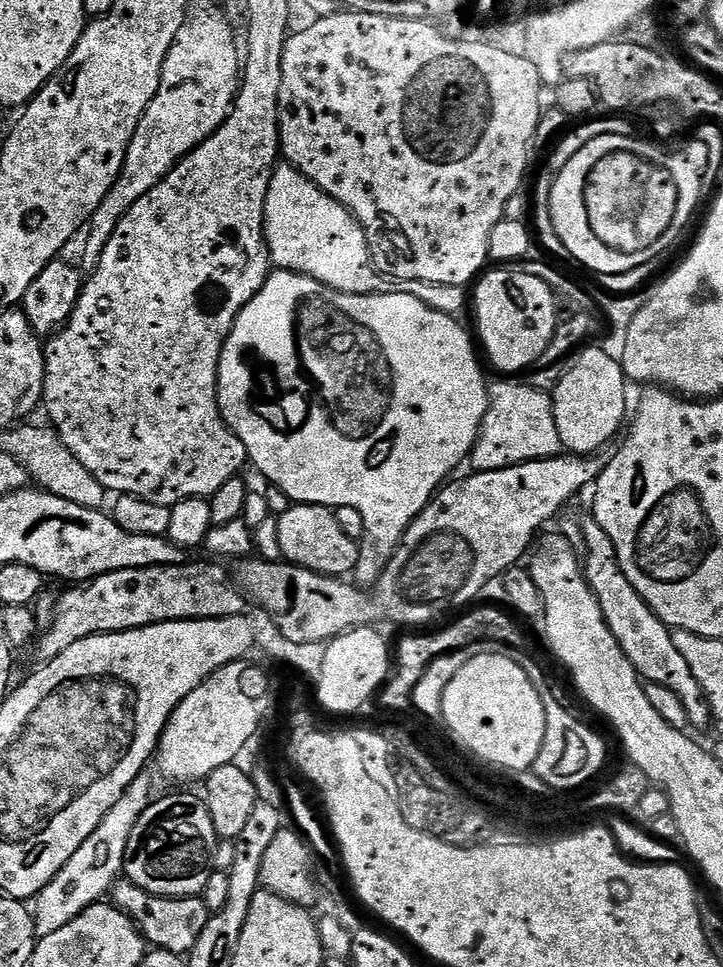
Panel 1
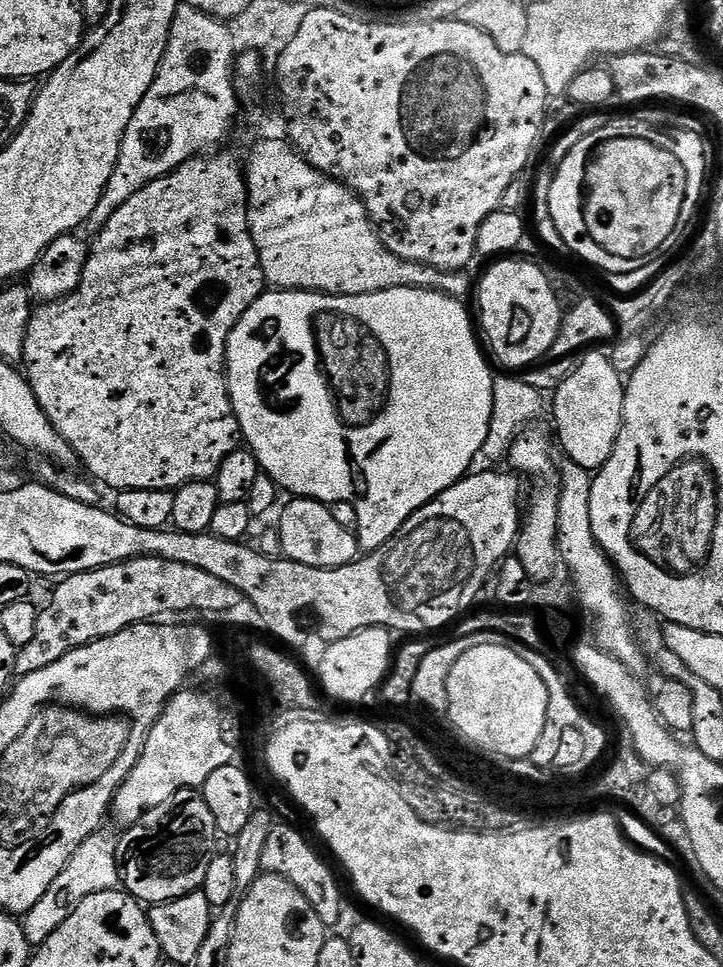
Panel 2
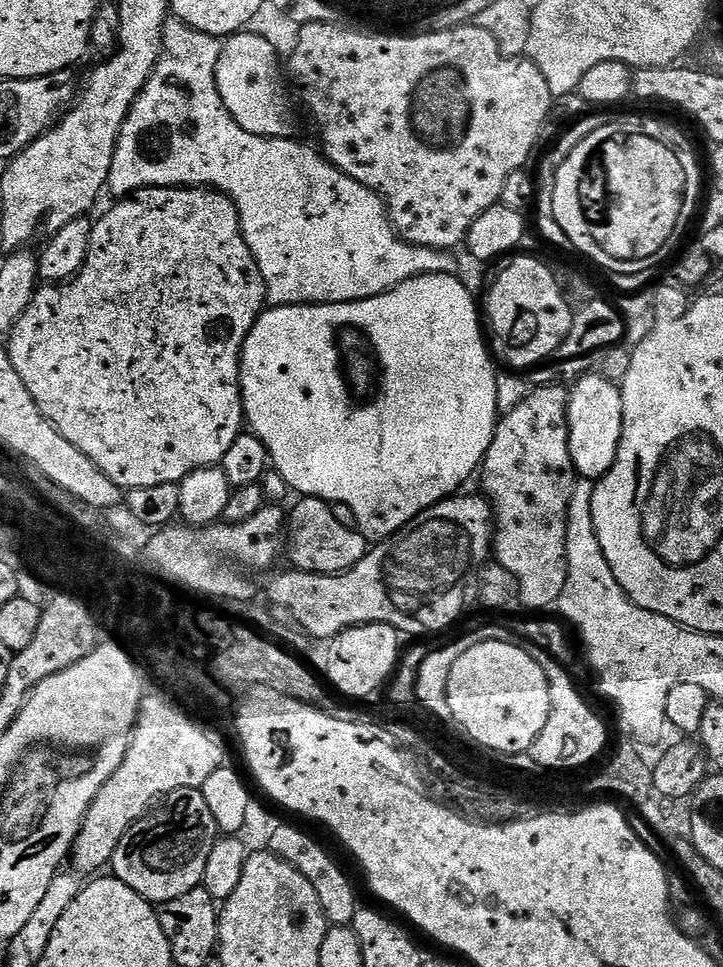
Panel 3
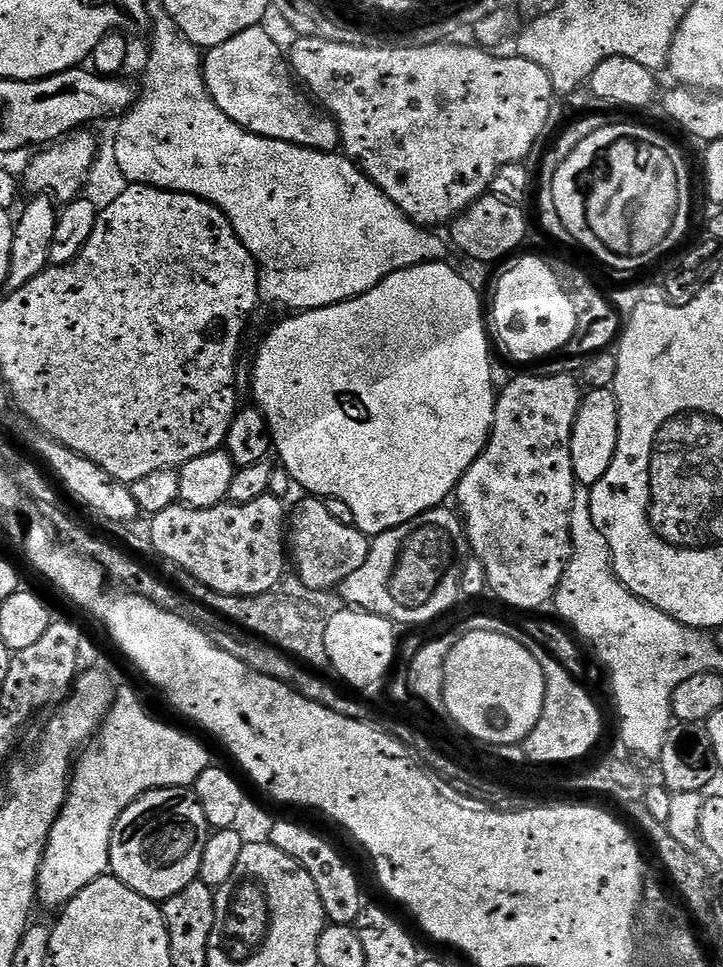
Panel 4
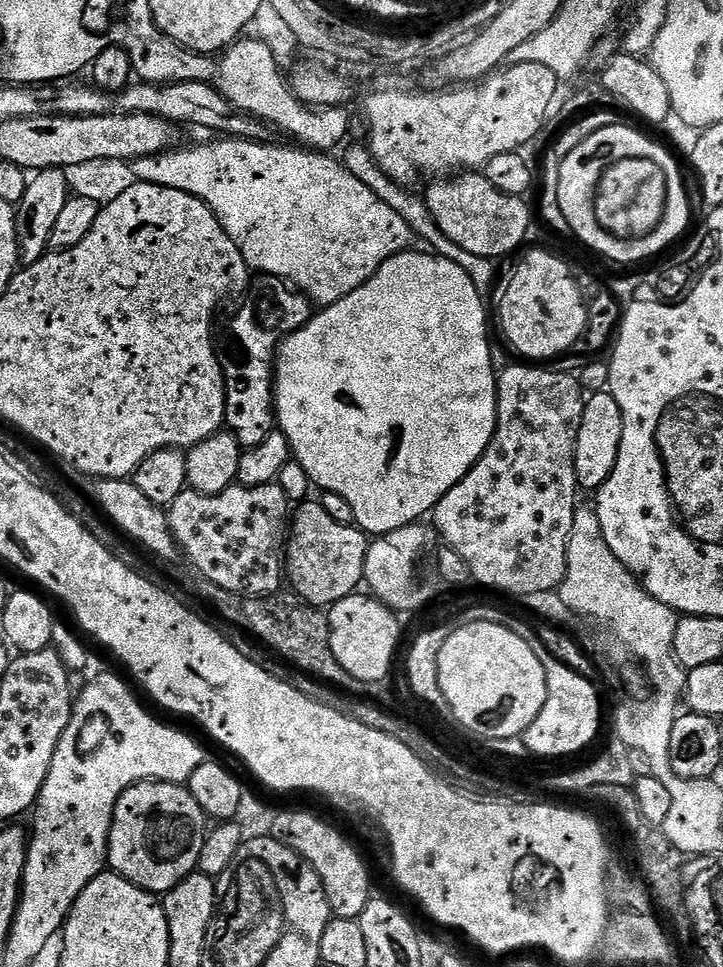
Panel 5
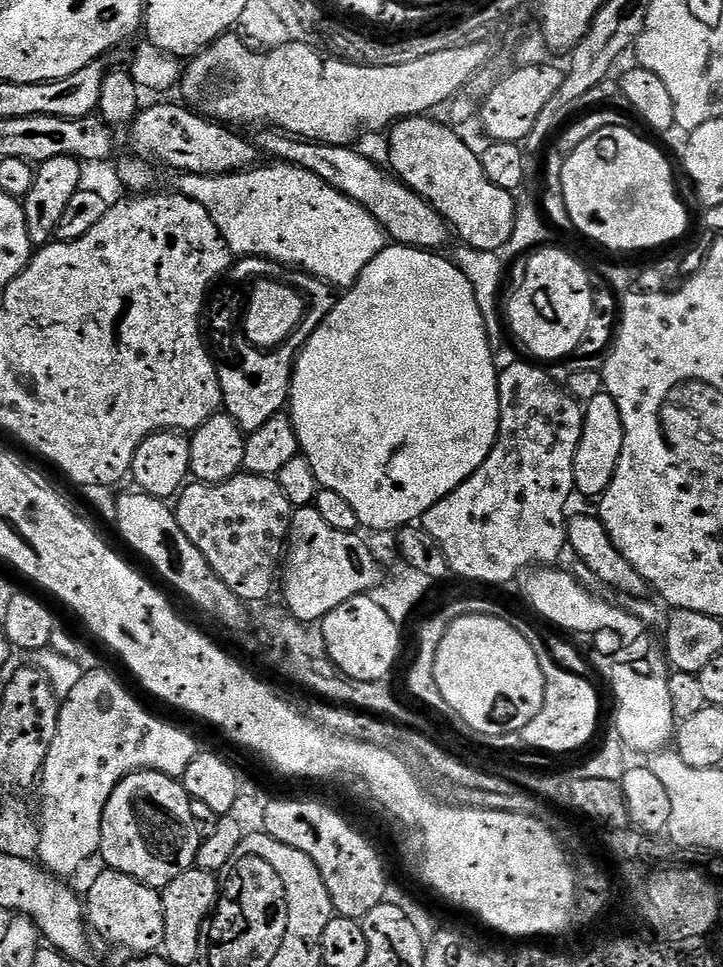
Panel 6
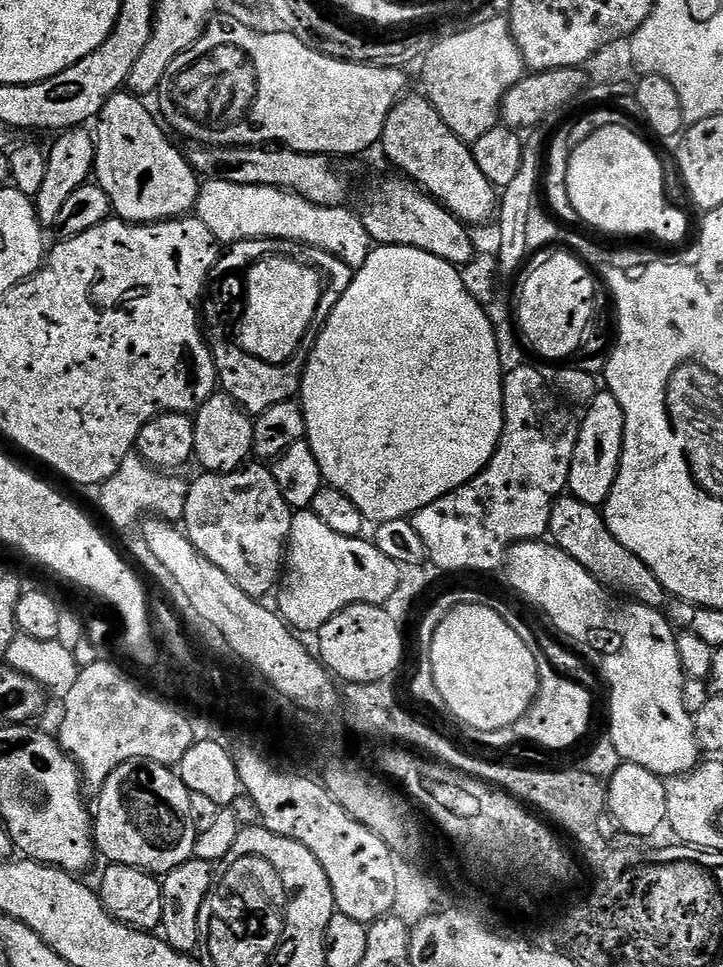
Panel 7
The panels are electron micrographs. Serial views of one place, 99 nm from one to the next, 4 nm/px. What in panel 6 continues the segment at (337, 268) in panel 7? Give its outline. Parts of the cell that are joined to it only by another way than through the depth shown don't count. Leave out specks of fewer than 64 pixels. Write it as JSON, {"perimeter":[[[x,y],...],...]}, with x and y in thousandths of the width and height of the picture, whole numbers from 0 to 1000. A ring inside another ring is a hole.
{"perimeter":[[[445,290],[445,296],[443,296],[443,291],[437,294],[426,294],[426,292],[420,292],[420,294],[434,304],[432,306],[432,325],[429,325],[426,333],[420,335],[418,343],[409,345],[404,350],[404,354],[398,356],[398,360],[393,360],[393,362],[387,362],[382,358],[382,354],[379,356],[360,356],[360,358],[351,356],[351,352],[346,350],[346,343],[340,343],[335,337],[326,337],[325,335],[318,337],[293,337],[289,338],[289,343],[286,340],[285,352],[290,357],[293,372],[299,376],[302,395],[307,403],[308,425],[318,432],[324,432],[324,436],[340,449],[357,445],[357,441],[367,440],[368,436],[373,436],[373,432],[389,429],[394,425],[404,404],[404,382],[409,378],[409,370],[423,358],[423,354],[434,345],[434,341],[440,341],[440,337],[454,328],[456,321],[463,316],[467,309],[461,295],[455,294],[451,290]]]}

